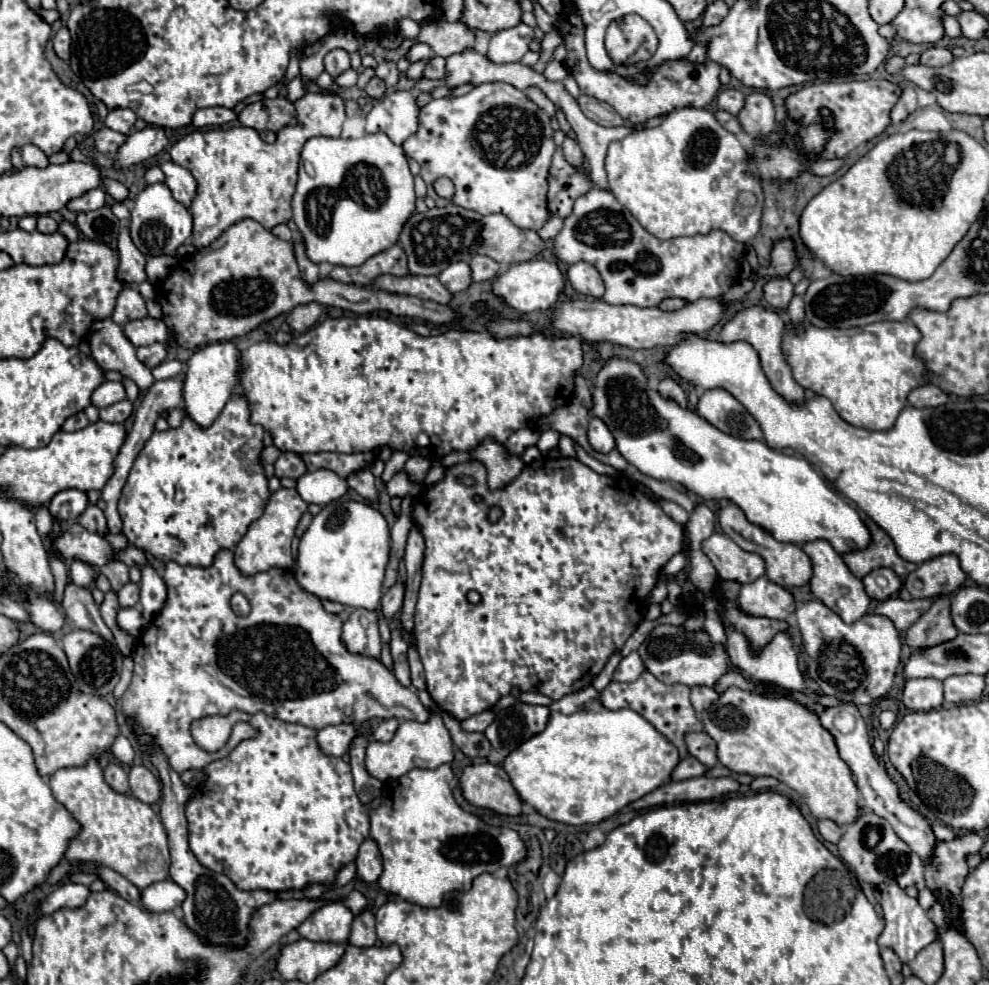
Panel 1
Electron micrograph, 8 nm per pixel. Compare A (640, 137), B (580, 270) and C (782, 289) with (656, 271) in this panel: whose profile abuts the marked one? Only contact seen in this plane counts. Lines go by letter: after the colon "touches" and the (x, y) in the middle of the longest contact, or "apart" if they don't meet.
A: touches (673, 236)
B: touches (596, 270)
C: apart

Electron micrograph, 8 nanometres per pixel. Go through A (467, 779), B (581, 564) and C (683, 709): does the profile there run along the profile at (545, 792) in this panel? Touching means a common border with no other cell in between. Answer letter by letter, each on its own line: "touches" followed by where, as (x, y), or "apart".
A: touches (511, 783)
B: touches (571, 692)
C: touches (645, 719)

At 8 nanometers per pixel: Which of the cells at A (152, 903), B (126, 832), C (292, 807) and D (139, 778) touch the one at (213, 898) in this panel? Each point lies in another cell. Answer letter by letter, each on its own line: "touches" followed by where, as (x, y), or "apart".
A: touches (182, 888)
B: touches (167, 843)
C: touches (212, 869)
D: touches (161, 789)

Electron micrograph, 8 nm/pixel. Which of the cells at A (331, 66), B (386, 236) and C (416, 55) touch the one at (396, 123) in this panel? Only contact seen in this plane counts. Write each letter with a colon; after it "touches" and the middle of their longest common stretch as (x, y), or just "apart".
A: apart
B: touches (386, 136)
C: apart

